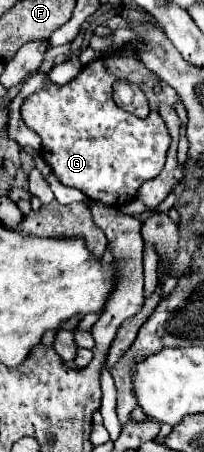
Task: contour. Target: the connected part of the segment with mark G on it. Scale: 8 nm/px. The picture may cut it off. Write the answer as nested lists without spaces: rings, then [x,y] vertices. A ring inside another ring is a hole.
[[[121,49],[115,55],[103,55],[85,65],[83,71],[65,85],[45,81],[37,93],[23,101],[21,117],[27,127],[41,135],[41,157],[53,167],[63,185],[75,187],[95,201],[119,207],[133,201],[137,189],[147,179],[157,177],[165,165],[171,135],[159,115],[161,103],[175,107],[175,103],[181,103],[181,97],[139,61],[135,49]],[[117,79],[131,81],[145,93],[151,107],[147,119],[137,119],[115,105],[111,87]],[[155,85],[163,89],[159,95],[153,93]]]

